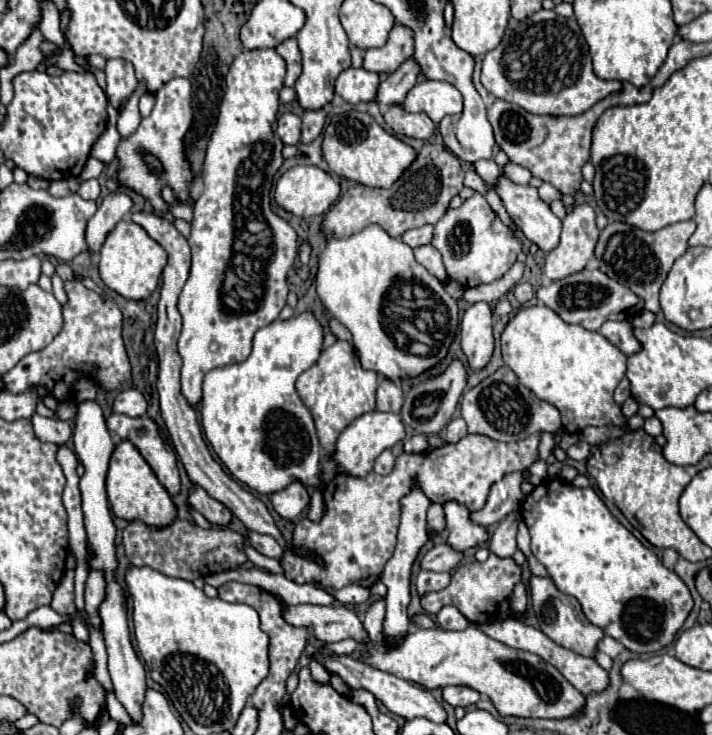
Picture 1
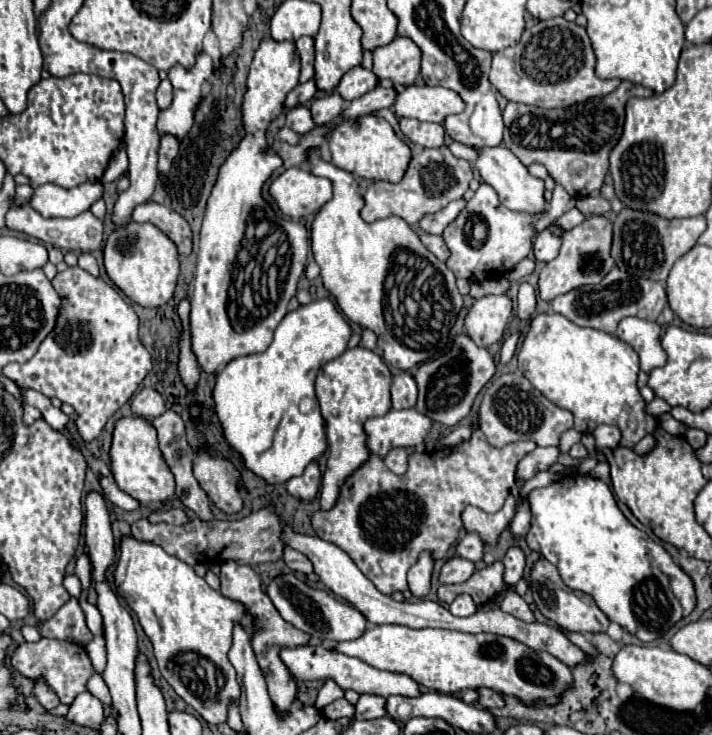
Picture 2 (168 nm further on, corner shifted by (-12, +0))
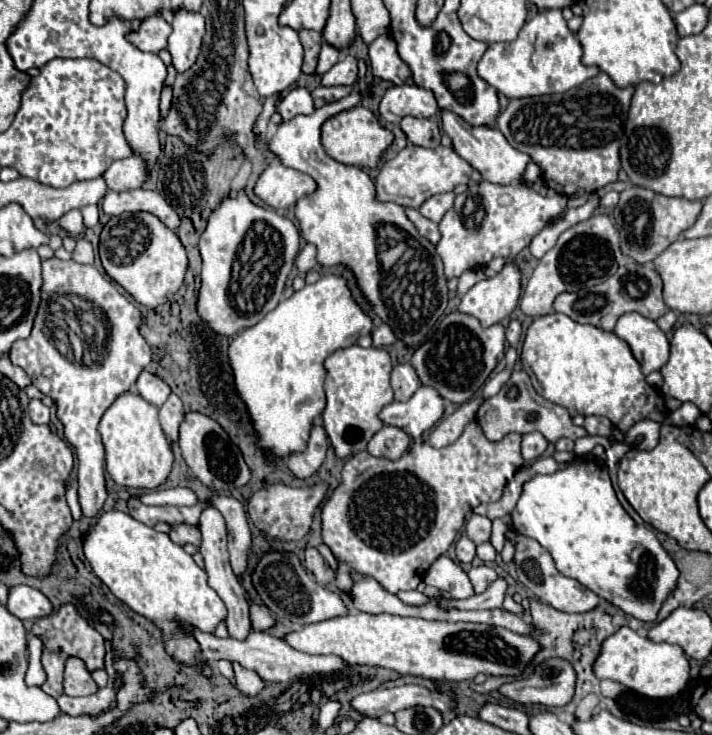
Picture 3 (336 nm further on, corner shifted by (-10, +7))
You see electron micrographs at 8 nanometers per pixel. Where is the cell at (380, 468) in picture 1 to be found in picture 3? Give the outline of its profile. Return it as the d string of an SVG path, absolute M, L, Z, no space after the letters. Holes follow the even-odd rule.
M384 426L368 442L368 452L372 456L382 456L388 460L398 460L410 446L410 436L394 426Z

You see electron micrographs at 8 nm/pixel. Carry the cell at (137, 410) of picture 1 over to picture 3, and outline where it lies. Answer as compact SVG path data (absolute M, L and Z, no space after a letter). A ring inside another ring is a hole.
M142 372L142 374L138 376L138 380L136 380L136 384L134 384L134 390L136 390L144 400L148 400L150 404L154 404L156 408L160 408L160 406L168 400L168 396L170 396L170 388L168 388L160 378L156 378L156 376L150 374L150 372Z

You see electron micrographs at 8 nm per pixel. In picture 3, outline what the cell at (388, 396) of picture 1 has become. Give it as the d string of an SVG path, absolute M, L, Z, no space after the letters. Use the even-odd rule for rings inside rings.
M410 364L394 366L390 382L392 382L392 390L394 390L394 400L400 400L400 402L408 400L420 388L416 370Z

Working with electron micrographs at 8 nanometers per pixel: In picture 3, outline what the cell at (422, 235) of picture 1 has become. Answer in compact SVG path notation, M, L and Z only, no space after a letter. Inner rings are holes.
M446 192L446 194L436 194L432 198L428 198L422 206L420 206L420 214L426 216L432 222L440 222L442 216L454 206L454 192Z

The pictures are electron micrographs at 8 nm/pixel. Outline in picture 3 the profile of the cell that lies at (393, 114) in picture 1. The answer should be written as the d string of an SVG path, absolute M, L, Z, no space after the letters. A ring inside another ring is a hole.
M404 116L400 122L400 128L406 132L408 140L416 146L424 148L434 148L440 144L440 128L436 120L430 118L414 118L414 116Z

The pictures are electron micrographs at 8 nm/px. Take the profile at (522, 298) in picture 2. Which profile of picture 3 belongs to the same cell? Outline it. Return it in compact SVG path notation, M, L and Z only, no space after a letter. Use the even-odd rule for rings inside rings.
M512 318L512 320L508 322L508 328L506 328L506 340L508 340L512 346L516 346L520 334L522 334L522 324L520 324L518 318Z

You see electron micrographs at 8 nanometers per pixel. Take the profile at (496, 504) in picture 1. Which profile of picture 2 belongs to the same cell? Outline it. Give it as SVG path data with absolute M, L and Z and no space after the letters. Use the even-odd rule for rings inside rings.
M536 447L518 463L516 475L522 479L532 479L538 471L548 469L552 463L556 463L556 459L558 459L556 447Z

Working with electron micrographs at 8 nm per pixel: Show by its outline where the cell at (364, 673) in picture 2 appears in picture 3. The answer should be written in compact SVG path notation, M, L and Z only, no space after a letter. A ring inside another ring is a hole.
M194 630L196 640L202 646L202 656L206 660L228 660L228 662L240 662L244 668L248 670L256 670L266 682L288 682L294 676L302 676L302 674L332 674L332 672L340 672L342 668L348 668L348 664L338 658L338 656L314 656L314 654L306 654L300 650L294 650L286 640L280 640L268 632L250 632L248 638L244 642L238 642L234 638L216 638L214 634L206 634L200 630Z

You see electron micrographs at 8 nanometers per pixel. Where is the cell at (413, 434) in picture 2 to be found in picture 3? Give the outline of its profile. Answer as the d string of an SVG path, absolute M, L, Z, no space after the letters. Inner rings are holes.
M422 386L406 402L392 402L382 408L380 420L386 426L398 426L414 440L430 430L444 414L444 400L434 390Z

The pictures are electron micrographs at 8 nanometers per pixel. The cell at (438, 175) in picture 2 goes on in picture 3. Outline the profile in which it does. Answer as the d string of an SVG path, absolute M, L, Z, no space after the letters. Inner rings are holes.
M408 144L392 160L384 162L380 174L376 176L376 198L380 202L394 202L404 208L420 208L430 196L440 192L450 192L458 184L468 184L472 166L460 158L454 148L422 148Z

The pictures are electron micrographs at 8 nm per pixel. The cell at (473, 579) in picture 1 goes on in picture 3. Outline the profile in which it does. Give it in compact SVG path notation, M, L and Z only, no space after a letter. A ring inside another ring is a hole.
M482 564L482 566L478 566L478 568L470 568L468 576L470 576L470 582L472 582L476 594L484 592L484 590L498 578L496 570L490 568L490 566L486 566L486 564Z

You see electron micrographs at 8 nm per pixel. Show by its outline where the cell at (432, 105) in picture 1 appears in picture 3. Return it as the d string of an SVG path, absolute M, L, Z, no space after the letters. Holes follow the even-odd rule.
M416 84L392 86L386 90L380 102L380 116L386 122L394 122L394 124L398 124L408 114L416 118L432 118L438 112L440 108L434 98L434 92Z

